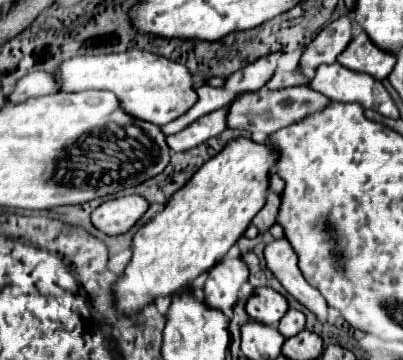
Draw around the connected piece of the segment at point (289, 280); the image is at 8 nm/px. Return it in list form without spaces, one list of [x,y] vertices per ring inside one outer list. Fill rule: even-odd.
[[[274,239],[266,245],[264,249],[266,257],[266,267],[274,273],[274,277],[282,283],[282,287],[306,309],[310,309],[318,321],[328,323],[328,303],[324,297],[308,285],[304,279],[300,267],[298,267],[298,257],[292,249],[292,245],[286,239]]]

